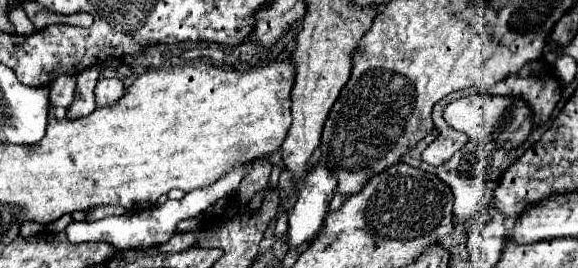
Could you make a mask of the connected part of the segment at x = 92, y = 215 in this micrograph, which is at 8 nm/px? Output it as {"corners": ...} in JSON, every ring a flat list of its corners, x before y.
{"corners":[[108,205,91,208,90,210,86,211,86,214,88,221,96,221,111,215,119,216,124,214,125,212,126,209,122,206]]}

